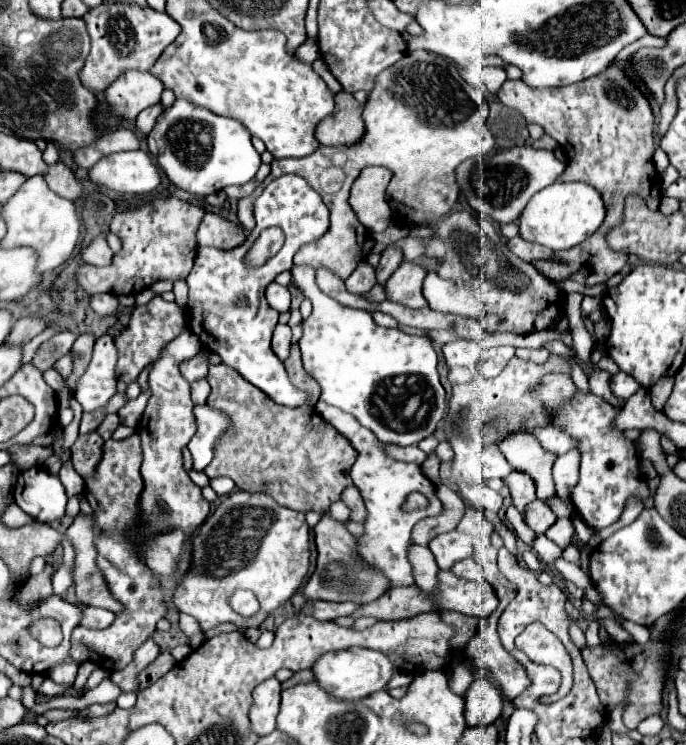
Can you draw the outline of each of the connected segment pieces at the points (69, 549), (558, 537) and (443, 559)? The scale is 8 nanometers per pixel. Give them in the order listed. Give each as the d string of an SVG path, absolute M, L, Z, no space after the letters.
M63 540L63 560L61 566L53 574L53 590L55 594L63 594L71 584L73 584L73 566L75 566L75 548L71 540Z
M557 518L557 522L545 532L545 536L555 542L559 548L565 548L573 536L573 524L569 518Z
M453 530L453 532L447 532L447 534L431 540L429 550L433 552L441 570L451 570L451 566L455 562L469 558L473 554L473 544L467 534Z

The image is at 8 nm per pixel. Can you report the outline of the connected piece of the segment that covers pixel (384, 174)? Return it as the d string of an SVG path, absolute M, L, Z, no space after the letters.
M369 166L353 183L349 204L358 220L372 234L380 233L391 222L391 208L385 198L391 172L385 166Z

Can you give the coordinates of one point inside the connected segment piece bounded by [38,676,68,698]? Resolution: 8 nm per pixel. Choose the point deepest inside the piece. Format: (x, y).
(48, 688)

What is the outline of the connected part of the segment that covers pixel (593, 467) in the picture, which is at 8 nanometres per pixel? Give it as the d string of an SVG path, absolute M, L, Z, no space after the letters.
M551 372L545 374L529 394L539 400L545 412L551 416L551 426L569 434L575 440L575 450L581 454L579 482L569 490L573 508L579 512L585 524L593 530L601 530L619 520L625 500L629 496L649 496L647 482L639 472L637 448L627 440L623 430L613 426L613 420L619 416L621 408L609 404L605 398L595 396L593 392L581 392L569 374Z

